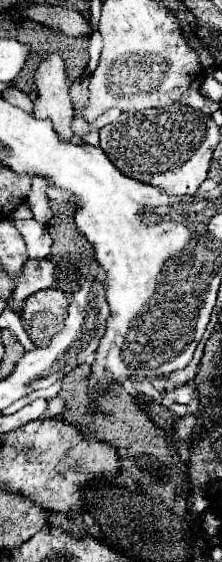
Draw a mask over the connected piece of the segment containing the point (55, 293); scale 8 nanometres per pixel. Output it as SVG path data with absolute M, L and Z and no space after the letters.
M56 287L42 289L24 301L22 325L36 347L44 347L64 327L68 295Z

